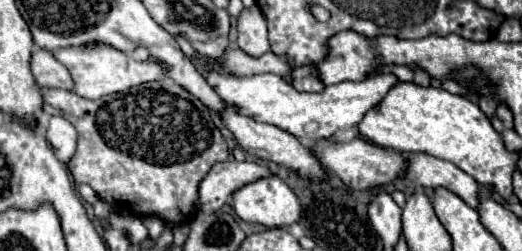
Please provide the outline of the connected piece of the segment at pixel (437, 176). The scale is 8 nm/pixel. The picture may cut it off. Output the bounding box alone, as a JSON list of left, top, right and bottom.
[406,154,480,208]

